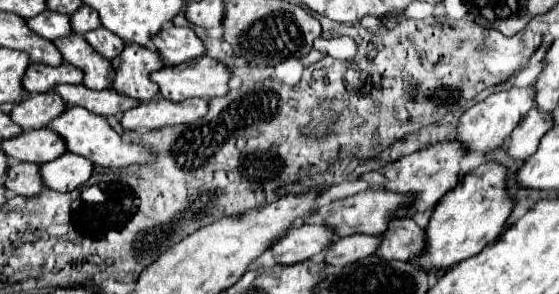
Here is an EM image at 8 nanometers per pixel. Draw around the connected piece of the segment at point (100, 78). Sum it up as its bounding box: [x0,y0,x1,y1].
[53,34,111,90]

